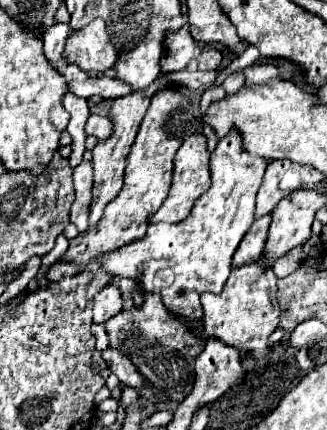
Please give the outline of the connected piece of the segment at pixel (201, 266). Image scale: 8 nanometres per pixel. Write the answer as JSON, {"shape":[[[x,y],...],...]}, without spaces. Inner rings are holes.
{"shape":[[[232,128],[228,136],[224,136],[210,158],[212,186],[200,196],[190,212],[190,216],[178,224],[150,224],[144,238],[122,246],[120,250],[112,250],[104,254],[104,258],[92,260],[88,266],[76,266],[74,262],[58,260],[46,270],[46,278],[50,282],[58,282],[60,278],[80,274],[80,270],[96,272],[104,270],[114,278],[128,276],[132,280],[140,280],[146,292],[158,292],[162,302],[174,314],[198,320],[202,318],[200,294],[202,292],[220,292],[228,274],[232,270],[232,256],[254,222],[254,206],[256,192],[260,188],[266,160],[260,156],[250,156],[244,146],[240,132]]]}

